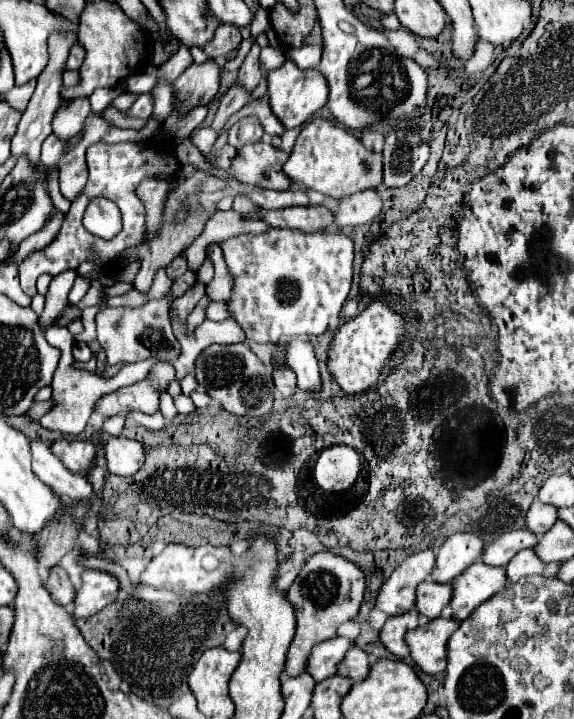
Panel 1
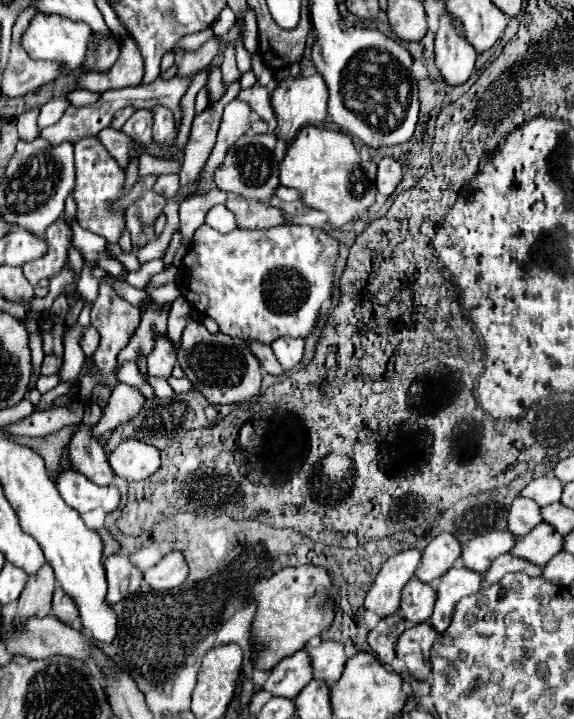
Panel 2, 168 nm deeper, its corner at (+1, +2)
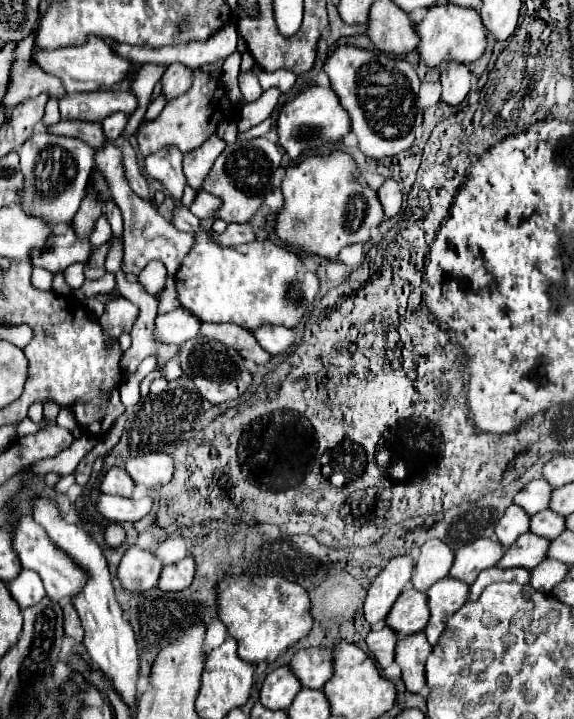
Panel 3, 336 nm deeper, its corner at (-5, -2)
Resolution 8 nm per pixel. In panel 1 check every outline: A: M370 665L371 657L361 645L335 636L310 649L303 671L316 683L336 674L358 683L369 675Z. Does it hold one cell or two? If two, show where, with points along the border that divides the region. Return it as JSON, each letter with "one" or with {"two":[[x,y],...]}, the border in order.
{"A":{"two":[[355,644],[336,665],[337,673]]}}

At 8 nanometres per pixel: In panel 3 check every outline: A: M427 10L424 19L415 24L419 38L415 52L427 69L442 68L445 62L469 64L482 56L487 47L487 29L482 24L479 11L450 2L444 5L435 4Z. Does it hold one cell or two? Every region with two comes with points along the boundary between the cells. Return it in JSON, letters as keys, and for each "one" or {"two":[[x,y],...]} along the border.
{"A":"one"}

